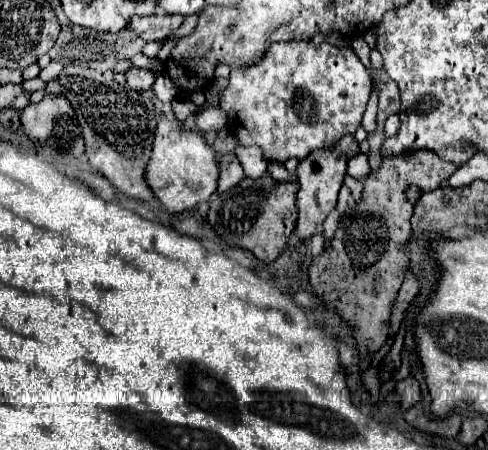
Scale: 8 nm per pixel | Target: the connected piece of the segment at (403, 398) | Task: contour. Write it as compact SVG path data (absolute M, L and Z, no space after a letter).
M412 376L400 380L400 382L396 384L396 394L400 396L400 406L402 406L402 410L410 408L412 404L416 404L416 400L418 400L418 396L420 396L418 380L412 378Z

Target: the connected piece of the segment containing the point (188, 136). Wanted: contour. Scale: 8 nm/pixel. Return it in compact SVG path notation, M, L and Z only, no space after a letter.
M160 114L154 138L152 158L146 168L146 178L156 194L156 198L166 206L168 212L180 214L184 210L194 210L200 202L208 200L218 184L218 162L214 148L206 142L200 130L190 130L182 126L176 118L170 120L166 114Z

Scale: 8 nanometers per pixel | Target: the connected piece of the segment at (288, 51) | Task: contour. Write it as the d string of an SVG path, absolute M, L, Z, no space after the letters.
M308 40L308 42L274 42L258 64L248 66L248 68L236 68L236 70L230 72L230 82L228 82L228 86L220 92L220 108L226 110L226 114L228 114L228 128L230 128L230 132L238 138L240 144L244 144L244 146L248 146L248 144L258 144L260 148L266 150L264 156L266 156L268 160L286 162L286 160L292 158L292 156L302 160L302 158L306 158L312 150L324 148L324 146L330 148L330 146L334 146L344 134L354 134L356 128L358 128L360 122L362 122L362 114L364 114L364 110L366 110L366 102L368 102L368 96L370 96L370 90L372 90L370 74L368 74L368 70L364 68L364 64L360 64L360 60L358 60L358 56L354 54L352 48L348 48L348 46L344 46L344 48L332 46L330 42L314 44L312 40Z

